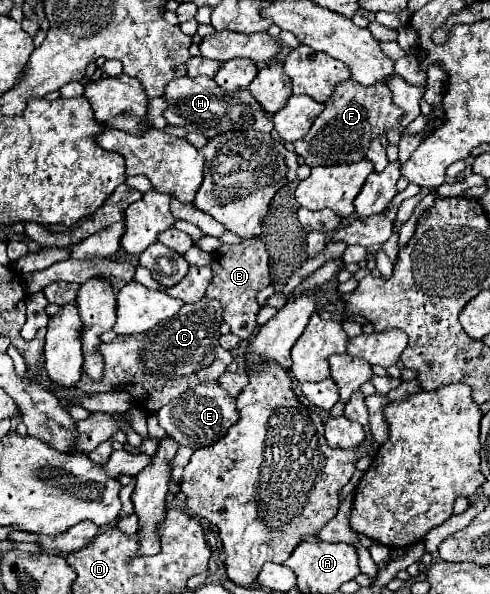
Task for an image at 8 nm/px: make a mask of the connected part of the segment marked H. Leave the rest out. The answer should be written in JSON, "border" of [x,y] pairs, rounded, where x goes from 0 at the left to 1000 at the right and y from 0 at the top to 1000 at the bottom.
{"border":[[[382,126],[361,130],[337,146],[333,163],[341,170],[341,184],[333,190],[341,200],[341,210],[373,214],[382,224],[406,224],[414,231],[435,231],[455,221],[512,221],[512,217],[537,221],[537,224],[557,221],[553,200],[537,197],[537,184],[529,184],[520,163],[512,163],[504,150],[463,157],[427,130],[398,130],[398,133]]]}

